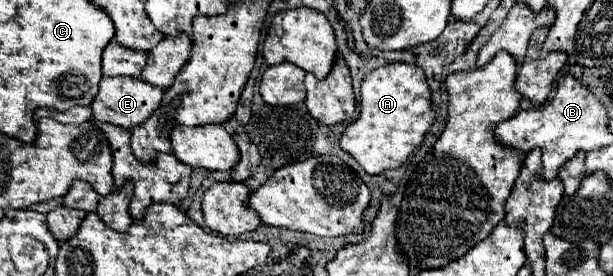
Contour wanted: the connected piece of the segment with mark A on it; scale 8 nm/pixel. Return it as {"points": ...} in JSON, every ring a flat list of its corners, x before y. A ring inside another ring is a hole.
{"points":[[393,62,369,72,369,76,363,80,361,114,353,124,345,128,341,136,341,148,349,152,365,168,367,174,379,174,389,168,399,168,411,156,411,152,423,142,423,136,429,132,433,122,435,122,435,112,431,106,431,90,423,68,407,62]]}

